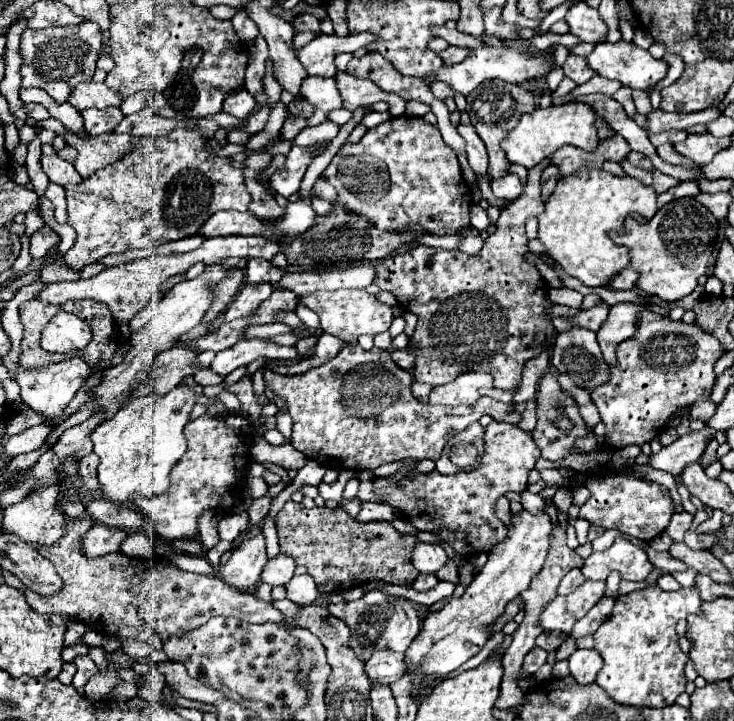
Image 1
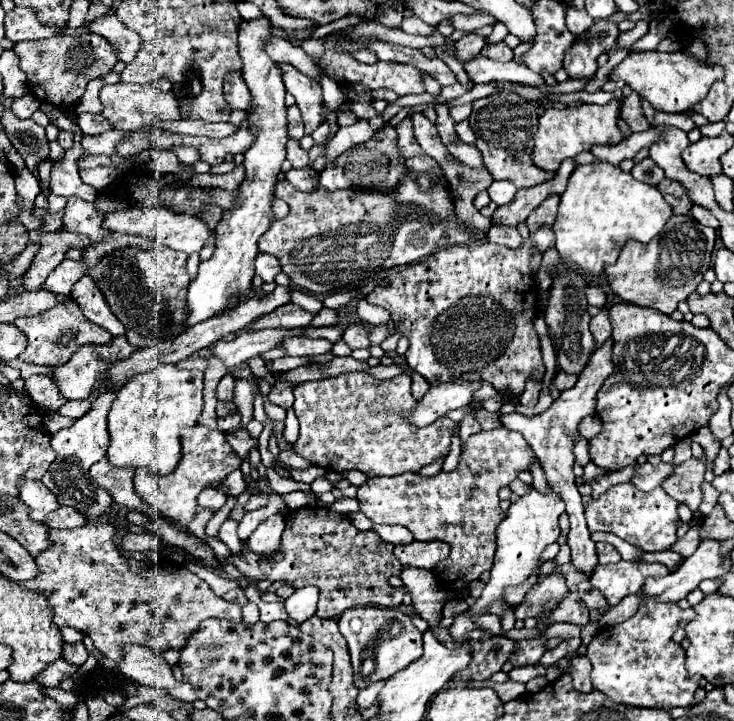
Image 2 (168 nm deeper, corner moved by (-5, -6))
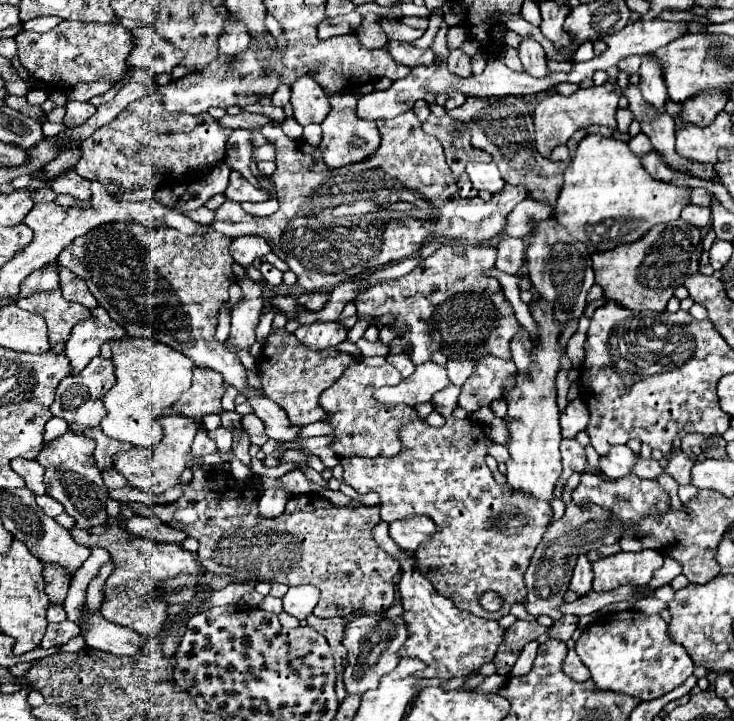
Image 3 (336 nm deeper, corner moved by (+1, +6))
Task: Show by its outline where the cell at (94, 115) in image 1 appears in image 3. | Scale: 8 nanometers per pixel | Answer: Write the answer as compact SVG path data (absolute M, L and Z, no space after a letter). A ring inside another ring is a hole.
M69 102L67 104L67 114L65 114L65 126L67 128L81 126L93 114L95 114L95 106L91 102Z

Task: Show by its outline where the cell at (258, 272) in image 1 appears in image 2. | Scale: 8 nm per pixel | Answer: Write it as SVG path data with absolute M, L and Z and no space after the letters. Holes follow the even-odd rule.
M257 254L255 260L255 276L259 276L263 282L273 282L275 274L281 272L281 264L271 254Z

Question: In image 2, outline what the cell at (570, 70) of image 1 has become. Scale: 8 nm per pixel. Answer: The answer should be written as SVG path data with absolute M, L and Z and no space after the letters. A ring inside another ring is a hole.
M599 18L593 26L585 32L583 40L577 40L567 52L563 60L563 68L567 70L569 78L591 78L597 72L597 58L615 44L619 36L617 22L609 18Z

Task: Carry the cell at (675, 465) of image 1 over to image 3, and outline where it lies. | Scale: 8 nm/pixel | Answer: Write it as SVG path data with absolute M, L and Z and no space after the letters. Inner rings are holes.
M617 446L617 448L611 448L609 454L599 460L599 466L603 474L609 478L623 478L631 474L633 466L637 464L637 458L639 456L631 448Z

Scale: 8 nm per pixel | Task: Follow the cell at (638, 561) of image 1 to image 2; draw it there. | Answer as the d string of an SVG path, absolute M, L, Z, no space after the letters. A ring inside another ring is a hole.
M621 560L617 564L597 566L591 584L597 588L611 606L619 604L625 596L637 594L643 586L643 580L649 576L667 576L669 570L663 564L639 564Z

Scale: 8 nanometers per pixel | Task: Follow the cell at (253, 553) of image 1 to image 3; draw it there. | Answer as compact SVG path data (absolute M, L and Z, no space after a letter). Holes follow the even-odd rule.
M267 490L259 496L259 518L277 518L285 510L289 494L285 490Z

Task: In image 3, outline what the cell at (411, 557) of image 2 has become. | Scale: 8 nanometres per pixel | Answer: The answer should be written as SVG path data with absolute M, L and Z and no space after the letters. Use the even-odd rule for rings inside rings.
M411 516L389 524L389 536L409 554L417 552L417 548L429 542L433 534L435 534L435 524L427 516Z

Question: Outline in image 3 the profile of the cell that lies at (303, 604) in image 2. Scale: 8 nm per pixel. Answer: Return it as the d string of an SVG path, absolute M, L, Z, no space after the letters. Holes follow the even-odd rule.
M291 586L283 596L283 610L299 620L305 620L319 600L319 592L313 586Z

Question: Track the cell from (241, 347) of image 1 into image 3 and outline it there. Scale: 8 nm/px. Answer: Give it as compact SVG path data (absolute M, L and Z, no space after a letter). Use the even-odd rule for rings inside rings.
M313 322L307 326L299 326L293 334L307 348L323 350L343 342L347 336L347 328L343 328L339 322Z

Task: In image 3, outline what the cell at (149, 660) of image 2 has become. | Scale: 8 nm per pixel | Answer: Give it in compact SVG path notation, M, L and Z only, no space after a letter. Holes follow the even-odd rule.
M95 612L89 618L85 642L89 648L103 650L109 654L137 656L141 652L145 640L137 632L133 632L131 628L125 628L119 624L109 624L99 612Z

